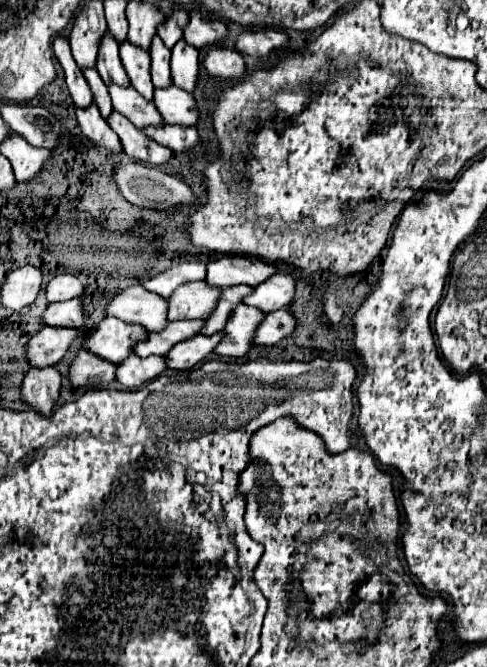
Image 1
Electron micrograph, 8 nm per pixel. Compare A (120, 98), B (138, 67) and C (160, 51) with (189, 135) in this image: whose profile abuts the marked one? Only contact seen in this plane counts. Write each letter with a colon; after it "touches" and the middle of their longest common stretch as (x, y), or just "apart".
A: touches (153, 125)
B: apart
C: apart

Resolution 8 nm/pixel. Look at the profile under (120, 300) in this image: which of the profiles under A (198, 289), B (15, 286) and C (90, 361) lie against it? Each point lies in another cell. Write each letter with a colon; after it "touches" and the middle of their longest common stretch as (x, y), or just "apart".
A: touches (167, 310)
B: apart
C: apart

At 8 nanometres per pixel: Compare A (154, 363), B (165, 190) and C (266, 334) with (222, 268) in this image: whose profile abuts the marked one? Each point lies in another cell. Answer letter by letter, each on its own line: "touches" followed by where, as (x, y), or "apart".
A: apart
B: apart
C: apart

